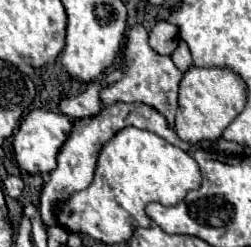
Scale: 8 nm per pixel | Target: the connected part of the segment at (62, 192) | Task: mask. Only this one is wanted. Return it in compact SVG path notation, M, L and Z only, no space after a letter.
M112 104L108 108L104 108L98 116L92 116L92 118L82 118L82 120L76 120L74 122L74 128L72 128L72 134L68 136L66 144L60 148L58 152L58 158L56 158L56 168L50 172L50 180L44 184L42 188L42 194L40 194L40 218L42 218L42 224L44 228L52 228L56 226L56 208L58 204L64 204L68 202L68 198L74 194L74 192L80 192L84 190L92 178L94 178L94 170L96 170L96 160L98 160L98 154L102 150L102 146L122 128L126 126L136 126L136 128L144 128L144 130L150 130L162 138L166 138L170 144L182 148L182 150L192 150L192 148L202 148L202 150L214 150L216 148L216 140L200 140L198 144L188 144L184 140L178 138L178 134L168 128L164 116L160 112L154 112L152 108L146 108L144 104Z

